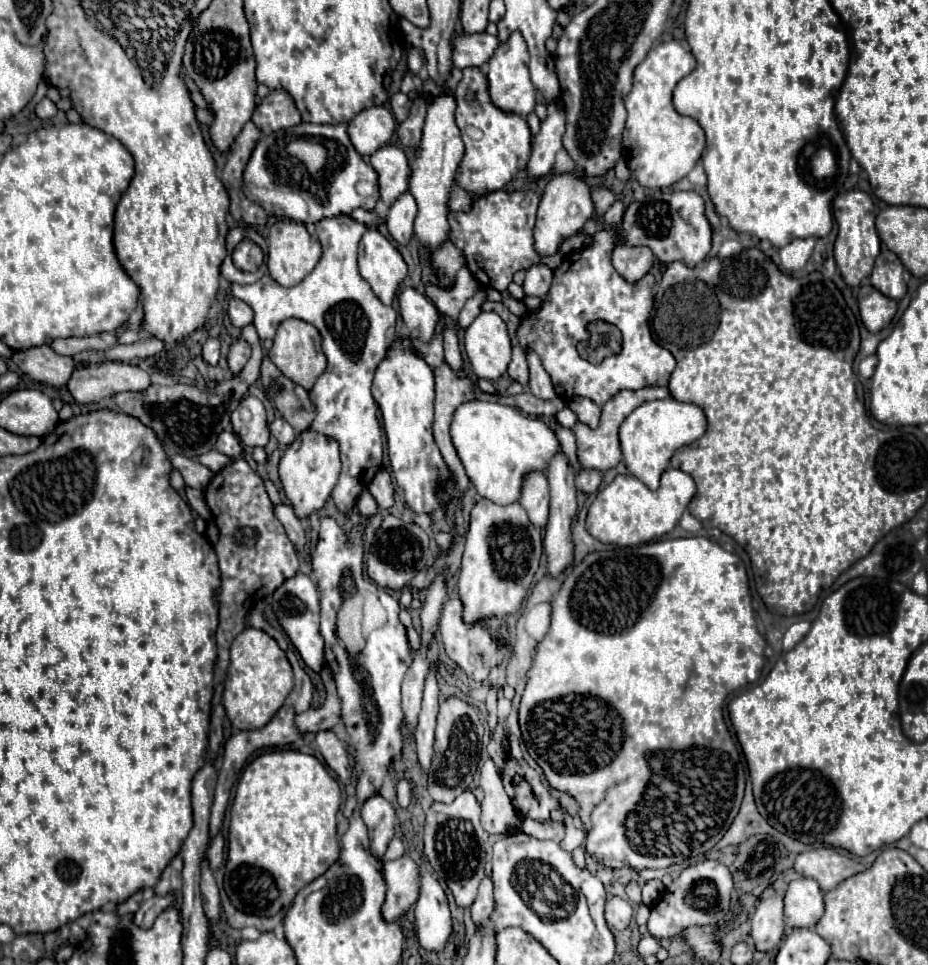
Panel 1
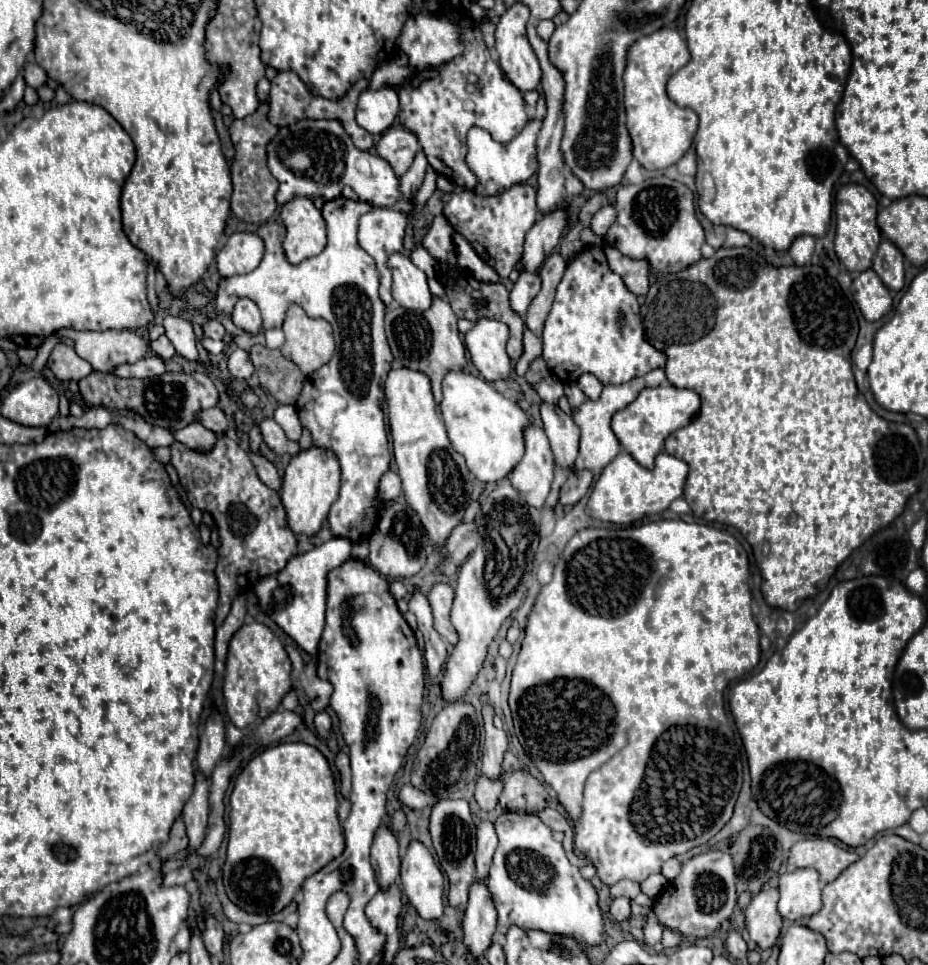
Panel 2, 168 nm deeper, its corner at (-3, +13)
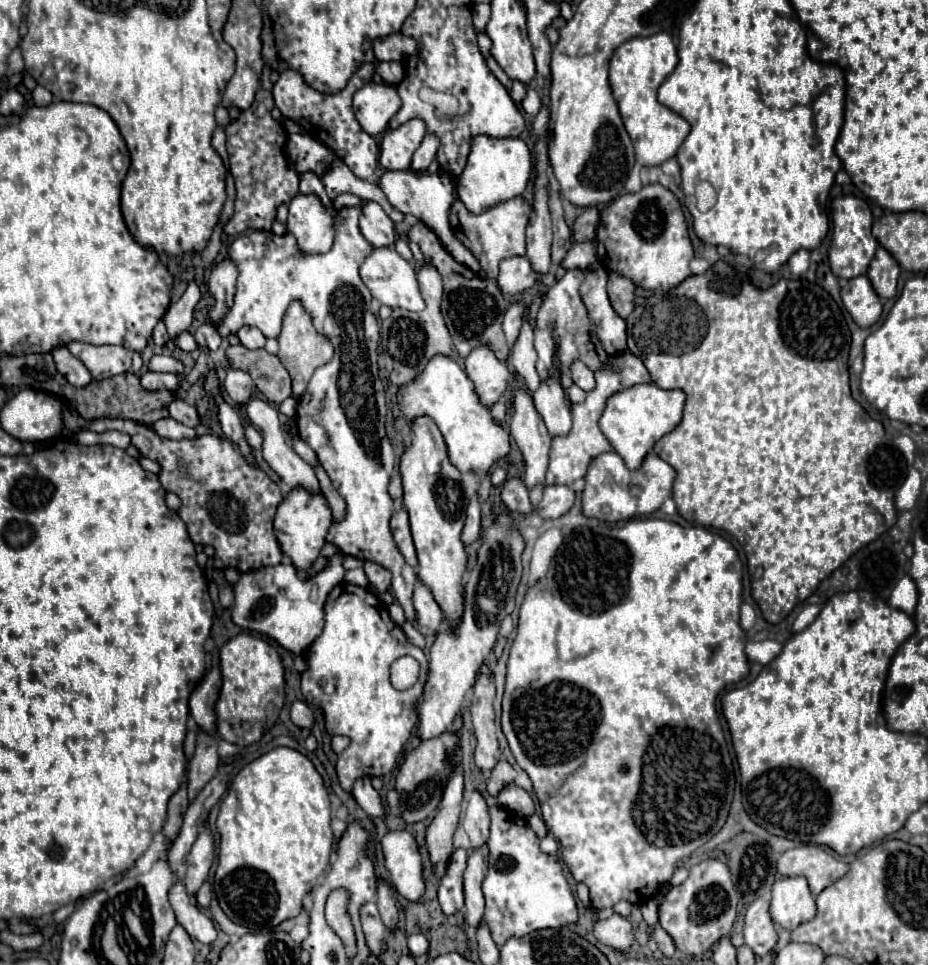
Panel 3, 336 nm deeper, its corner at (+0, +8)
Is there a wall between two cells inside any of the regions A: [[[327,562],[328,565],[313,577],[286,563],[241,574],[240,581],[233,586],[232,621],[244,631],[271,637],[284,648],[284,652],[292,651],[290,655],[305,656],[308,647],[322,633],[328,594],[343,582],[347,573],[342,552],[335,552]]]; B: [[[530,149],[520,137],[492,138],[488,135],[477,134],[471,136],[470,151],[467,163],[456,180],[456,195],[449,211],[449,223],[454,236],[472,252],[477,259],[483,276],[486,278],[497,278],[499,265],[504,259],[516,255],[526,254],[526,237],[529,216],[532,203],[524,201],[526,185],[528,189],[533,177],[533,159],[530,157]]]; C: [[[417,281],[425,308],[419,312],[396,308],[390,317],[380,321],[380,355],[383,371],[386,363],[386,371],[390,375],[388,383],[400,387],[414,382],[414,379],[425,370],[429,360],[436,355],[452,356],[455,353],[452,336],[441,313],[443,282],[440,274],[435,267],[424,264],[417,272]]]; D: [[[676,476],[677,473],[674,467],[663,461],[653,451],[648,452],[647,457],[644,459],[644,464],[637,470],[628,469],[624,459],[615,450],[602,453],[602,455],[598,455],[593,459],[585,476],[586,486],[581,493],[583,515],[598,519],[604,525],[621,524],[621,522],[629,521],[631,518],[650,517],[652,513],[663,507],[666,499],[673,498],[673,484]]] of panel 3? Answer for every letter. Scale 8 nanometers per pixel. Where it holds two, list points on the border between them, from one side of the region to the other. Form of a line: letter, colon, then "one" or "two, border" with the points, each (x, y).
A: one
B: two, border (523, 196), (508, 198), (478, 213), (471, 212), (456, 198)
C: one
D: one

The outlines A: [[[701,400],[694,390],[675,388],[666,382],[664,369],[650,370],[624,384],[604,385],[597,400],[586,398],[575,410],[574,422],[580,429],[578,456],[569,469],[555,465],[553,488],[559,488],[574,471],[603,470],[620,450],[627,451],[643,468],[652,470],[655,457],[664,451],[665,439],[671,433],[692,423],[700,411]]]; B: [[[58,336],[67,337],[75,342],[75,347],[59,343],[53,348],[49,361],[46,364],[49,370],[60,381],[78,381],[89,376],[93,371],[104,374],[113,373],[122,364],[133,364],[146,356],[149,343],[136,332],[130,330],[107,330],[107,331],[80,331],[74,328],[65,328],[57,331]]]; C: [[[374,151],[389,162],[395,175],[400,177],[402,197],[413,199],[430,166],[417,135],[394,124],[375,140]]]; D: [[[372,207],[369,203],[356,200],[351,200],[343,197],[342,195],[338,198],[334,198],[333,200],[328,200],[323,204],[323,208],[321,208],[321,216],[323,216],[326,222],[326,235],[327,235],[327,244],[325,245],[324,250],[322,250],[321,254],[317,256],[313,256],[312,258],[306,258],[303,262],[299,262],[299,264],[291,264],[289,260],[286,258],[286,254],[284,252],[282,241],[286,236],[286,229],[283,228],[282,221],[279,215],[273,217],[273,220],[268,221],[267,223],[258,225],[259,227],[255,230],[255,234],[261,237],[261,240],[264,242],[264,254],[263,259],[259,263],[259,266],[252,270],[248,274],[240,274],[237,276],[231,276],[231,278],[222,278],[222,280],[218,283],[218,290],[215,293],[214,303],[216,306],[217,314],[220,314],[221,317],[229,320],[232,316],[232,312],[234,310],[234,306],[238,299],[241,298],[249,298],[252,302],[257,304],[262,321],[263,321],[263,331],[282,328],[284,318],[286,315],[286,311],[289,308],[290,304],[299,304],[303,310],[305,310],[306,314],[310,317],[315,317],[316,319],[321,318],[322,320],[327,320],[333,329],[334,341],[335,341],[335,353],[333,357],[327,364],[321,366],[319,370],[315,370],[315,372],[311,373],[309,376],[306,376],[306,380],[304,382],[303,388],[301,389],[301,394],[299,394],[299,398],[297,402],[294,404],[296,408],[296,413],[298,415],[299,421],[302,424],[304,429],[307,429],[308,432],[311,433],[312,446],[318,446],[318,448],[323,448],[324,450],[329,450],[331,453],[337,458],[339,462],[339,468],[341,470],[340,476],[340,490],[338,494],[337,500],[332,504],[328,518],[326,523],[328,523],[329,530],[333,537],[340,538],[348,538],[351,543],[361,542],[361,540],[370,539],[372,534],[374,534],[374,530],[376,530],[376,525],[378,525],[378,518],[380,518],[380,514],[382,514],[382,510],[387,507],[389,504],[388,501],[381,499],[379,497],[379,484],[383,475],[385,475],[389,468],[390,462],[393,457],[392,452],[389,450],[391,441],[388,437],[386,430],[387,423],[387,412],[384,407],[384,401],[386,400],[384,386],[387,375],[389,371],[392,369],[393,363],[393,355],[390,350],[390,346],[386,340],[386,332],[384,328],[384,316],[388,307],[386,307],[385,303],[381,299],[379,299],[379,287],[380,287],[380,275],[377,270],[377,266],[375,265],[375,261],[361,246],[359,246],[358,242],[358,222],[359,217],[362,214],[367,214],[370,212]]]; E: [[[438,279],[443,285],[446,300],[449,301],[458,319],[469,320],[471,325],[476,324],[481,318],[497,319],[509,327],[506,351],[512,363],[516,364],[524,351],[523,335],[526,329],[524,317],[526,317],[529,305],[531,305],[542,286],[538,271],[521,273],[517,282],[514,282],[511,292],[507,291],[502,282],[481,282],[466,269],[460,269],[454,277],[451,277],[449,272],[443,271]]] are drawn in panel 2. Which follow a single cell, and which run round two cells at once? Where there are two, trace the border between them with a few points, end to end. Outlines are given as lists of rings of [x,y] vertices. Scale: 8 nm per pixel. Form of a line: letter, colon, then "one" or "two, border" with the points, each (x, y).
A: two, border (665, 382), (656, 386), (645, 387), (611, 417), (610, 429), (619, 442), (621, 449)
B: two, border (74, 348), (74, 351), (93, 370)
C: two, border (420, 149), (414, 155), (409, 167), (399, 176)
D: one
E: two, border (510, 292), (508, 303), (523, 317)

